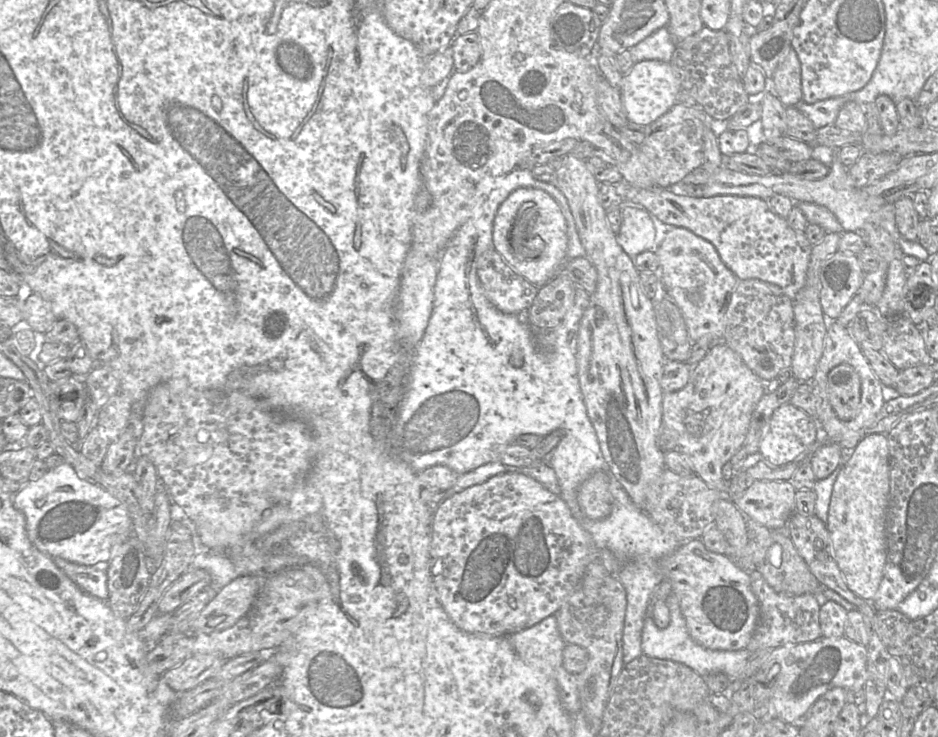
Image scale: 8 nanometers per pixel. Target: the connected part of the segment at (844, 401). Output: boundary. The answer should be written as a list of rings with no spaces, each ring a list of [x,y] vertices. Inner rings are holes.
[[[839,364],[827,375],[827,395],[836,416],[849,421],[857,415],[861,387],[857,372],[848,364]]]

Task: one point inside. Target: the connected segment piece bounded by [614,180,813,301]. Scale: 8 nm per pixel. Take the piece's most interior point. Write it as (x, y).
(753, 242)

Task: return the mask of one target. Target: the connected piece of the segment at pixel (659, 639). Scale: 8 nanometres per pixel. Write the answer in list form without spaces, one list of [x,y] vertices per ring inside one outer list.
[[[672,590],[666,599],[666,604],[670,612],[670,623],[665,629],[659,629],[655,625],[652,619],[653,604],[649,602],[647,605],[642,629],[642,654],[653,658],[681,663],[701,676],[724,673],[729,678],[730,683],[738,681],[745,670],[751,652],[747,649],[733,651],[712,650],[701,646],[692,639],[685,618],[681,612],[678,598]]]

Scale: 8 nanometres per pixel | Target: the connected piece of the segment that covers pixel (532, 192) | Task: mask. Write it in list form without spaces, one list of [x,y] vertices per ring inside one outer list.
[[[518,188],[499,206],[493,222],[493,245],[518,274],[537,287],[548,283],[563,266],[567,225],[557,202],[544,190]]]

